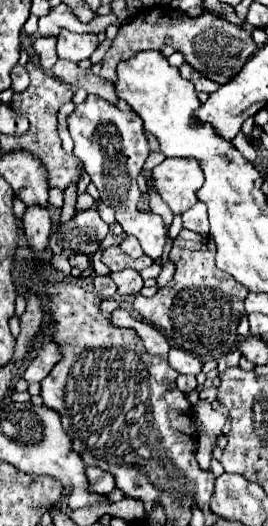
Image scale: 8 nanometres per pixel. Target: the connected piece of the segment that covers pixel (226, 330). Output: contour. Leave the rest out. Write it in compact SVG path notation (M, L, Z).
M182 230L170 252L170 260L176 262L176 274L174 274L170 286L160 288L152 298L136 296L134 304L132 304L134 312L138 316L142 316L144 322L162 330L162 334L168 338L170 346L188 350L190 354L196 354L202 362L212 360L212 358L220 360L236 346L236 338L238 338L236 328L244 314L244 298L248 294L248 290L244 290L244 286L240 286L234 278L228 278L228 274L220 274L220 270L216 270L214 254L216 254L216 244L212 242L210 236L200 236L196 232Z

